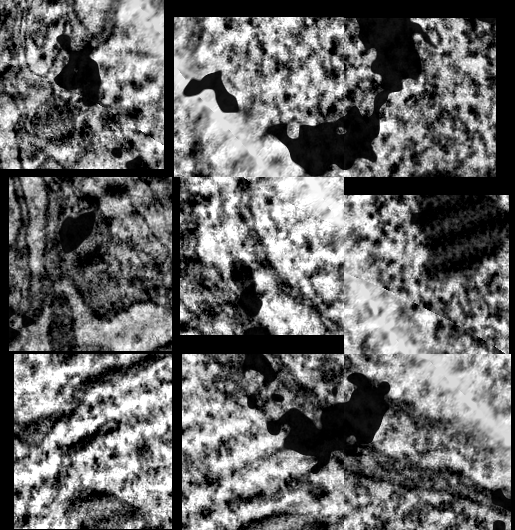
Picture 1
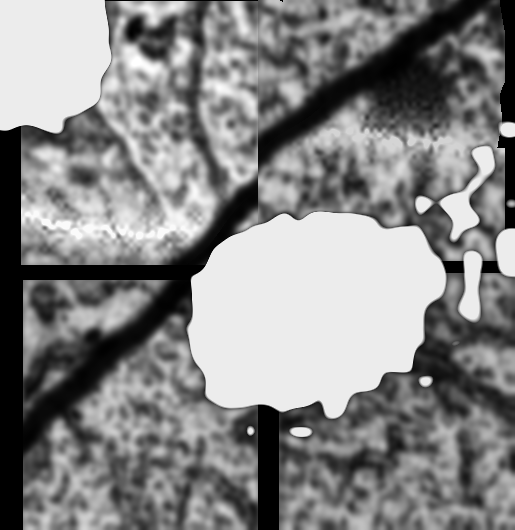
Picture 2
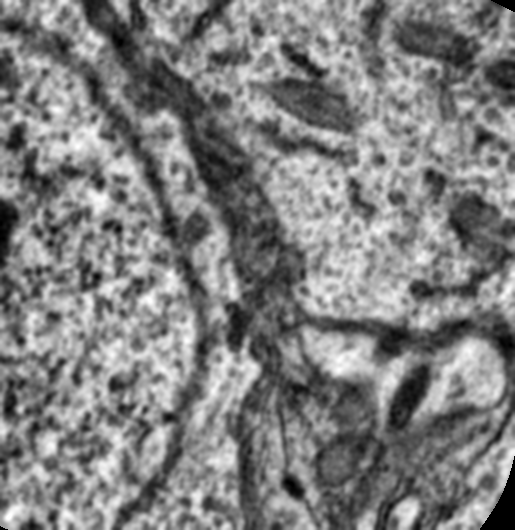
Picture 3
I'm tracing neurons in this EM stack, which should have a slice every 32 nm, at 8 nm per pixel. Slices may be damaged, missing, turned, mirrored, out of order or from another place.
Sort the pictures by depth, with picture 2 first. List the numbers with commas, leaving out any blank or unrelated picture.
2, 3, 1

